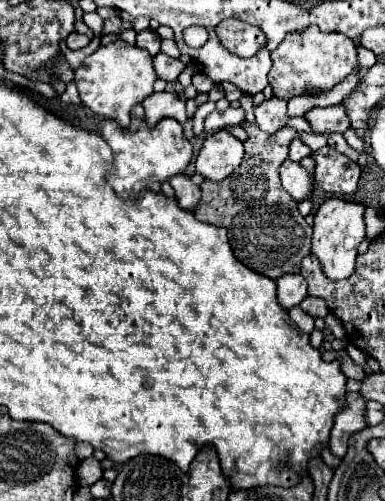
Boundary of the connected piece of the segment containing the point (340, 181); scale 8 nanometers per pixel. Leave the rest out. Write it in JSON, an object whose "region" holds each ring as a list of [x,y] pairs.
{"region":[[[323,147],[311,155],[317,163],[315,167],[315,183],[333,195],[351,197],[357,193],[357,183],[361,169],[355,161],[351,161],[347,155]]]}

